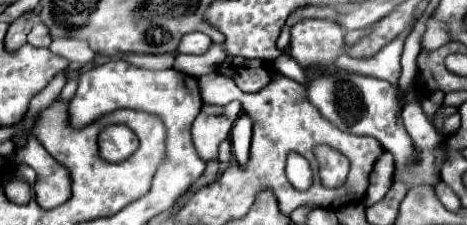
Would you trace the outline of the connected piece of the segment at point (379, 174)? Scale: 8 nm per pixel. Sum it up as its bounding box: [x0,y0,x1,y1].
[363,153,395,207]

